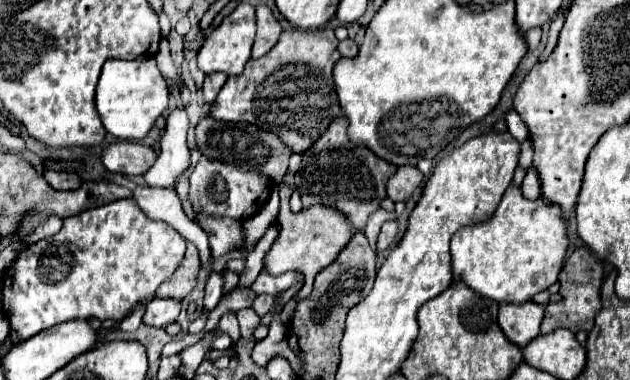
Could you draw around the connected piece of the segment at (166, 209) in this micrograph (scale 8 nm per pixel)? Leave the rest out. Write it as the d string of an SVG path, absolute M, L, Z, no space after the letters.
M139 185L135 187L133 197L151 219L165 219L165 223L173 225L173 229L177 229L185 239L192 241L199 249L200 263L203 267L211 265L208 235L201 227L197 227L197 223L187 219L175 189L155 189Z

